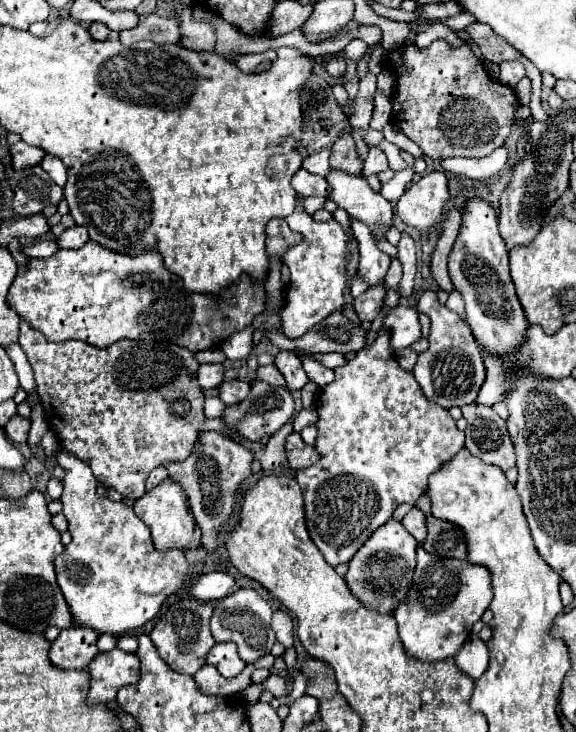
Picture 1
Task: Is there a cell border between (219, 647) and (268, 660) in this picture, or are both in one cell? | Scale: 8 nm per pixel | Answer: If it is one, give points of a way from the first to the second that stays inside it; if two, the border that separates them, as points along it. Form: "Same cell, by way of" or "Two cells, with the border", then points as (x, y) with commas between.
Two cells, with the border (207, 663), (216, 667), (217, 671), (224, 678), (229, 679), (238, 676), (247, 665)

